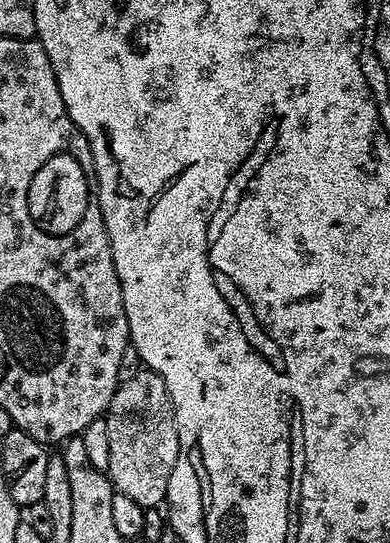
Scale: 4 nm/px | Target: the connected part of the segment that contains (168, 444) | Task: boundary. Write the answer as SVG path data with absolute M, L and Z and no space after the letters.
M143 368L133 380L125 380L115 387L115 395L107 406L109 428L109 475L111 485L129 500L137 500L145 508L164 505L169 488L169 476L179 455L179 437L175 427L175 413L165 380L152 370Z

